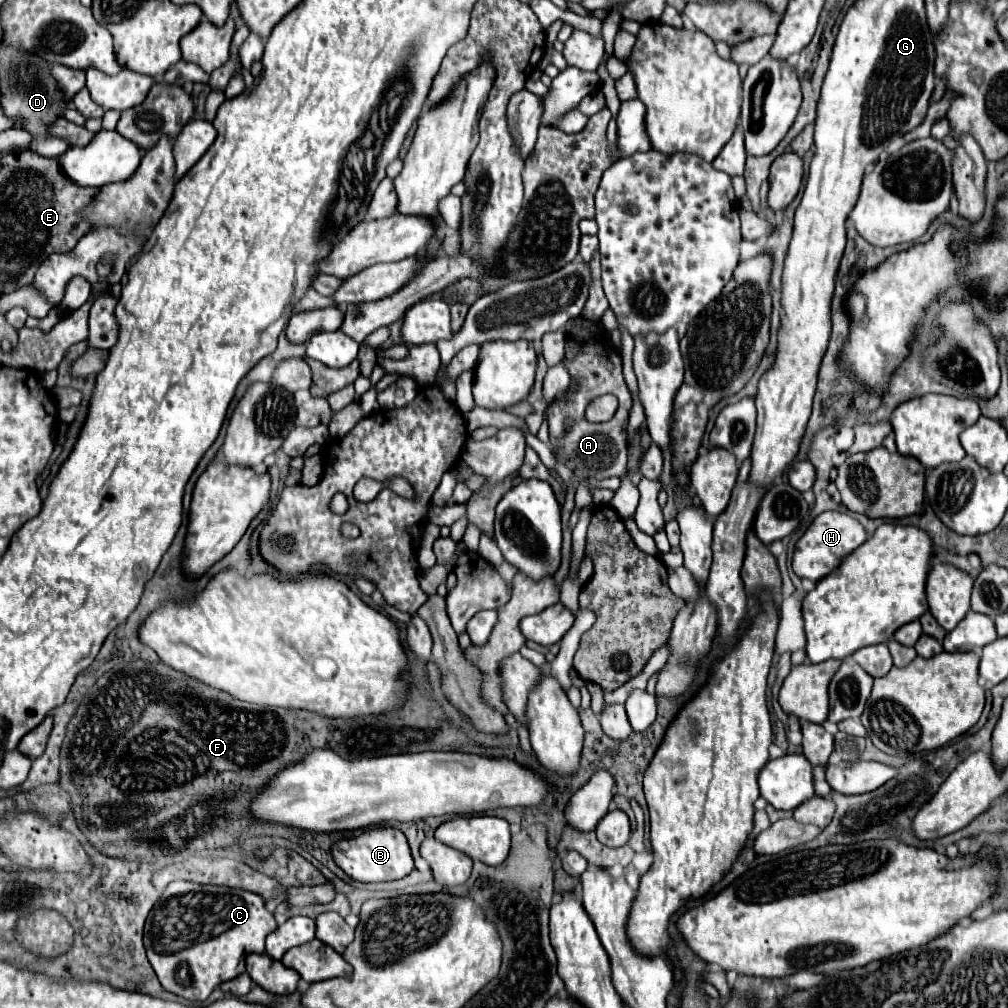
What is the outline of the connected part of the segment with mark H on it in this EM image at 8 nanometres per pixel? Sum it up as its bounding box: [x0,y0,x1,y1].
[793,512,867,582]

